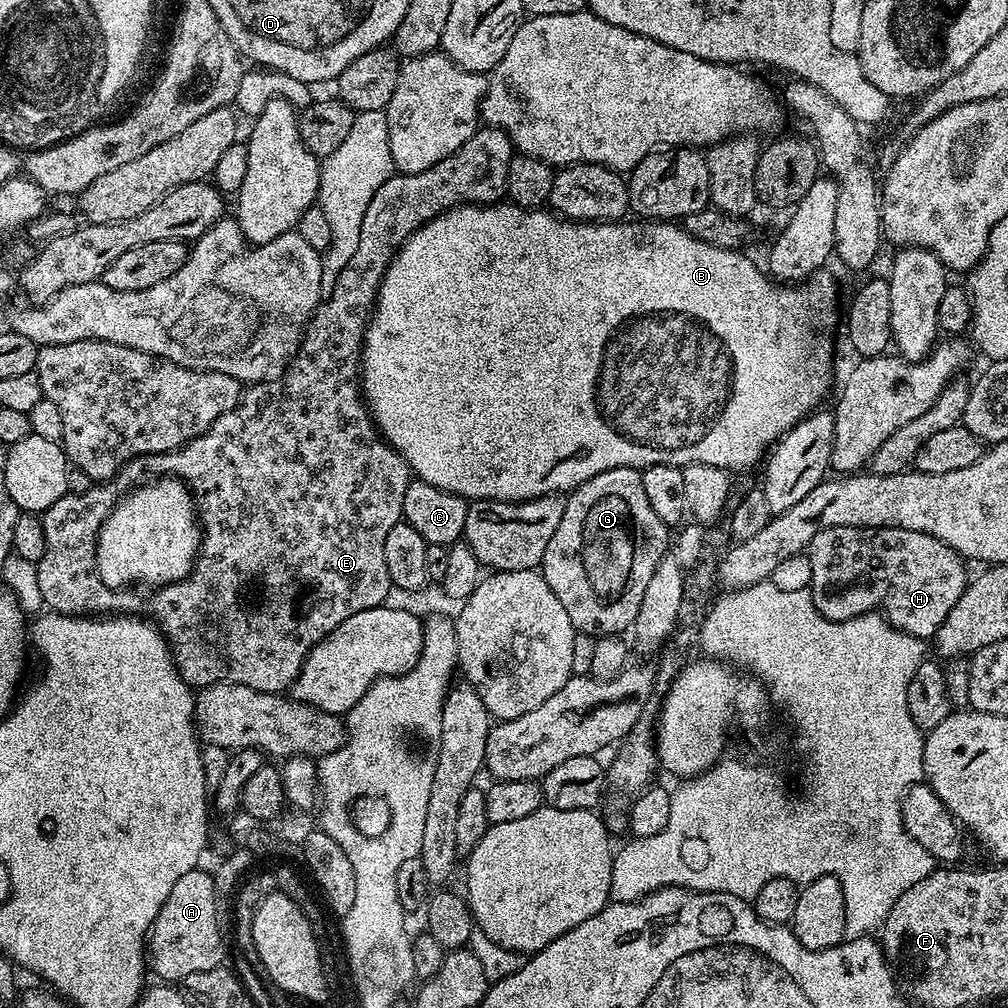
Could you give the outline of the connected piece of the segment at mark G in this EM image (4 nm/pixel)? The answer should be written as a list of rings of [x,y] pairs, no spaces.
[[[615,468],[606,470],[602,474],[594,474],[594,478],[590,478],[585,484],[579,484],[577,488],[567,493],[562,510],[562,522],[558,522],[558,530],[554,530],[546,546],[542,575],[544,581],[550,586],[550,590],[554,590],[554,598],[558,598],[558,602],[562,602],[562,607],[566,609],[566,614],[570,614],[570,622],[576,628],[577,633],[595,638],[624,634],[631,629],[638,614],[638,606],[642,606],[642,594],[646,594],[646,586],[658,562],[669,551],[668,532],[670,532],[669,525],[664,524],[662,518],[658,518],[658,514],[654,514],[654,506],[650,506],[650,498],[646,498],[646,490],[642,490],[640,472],[635,468]]]

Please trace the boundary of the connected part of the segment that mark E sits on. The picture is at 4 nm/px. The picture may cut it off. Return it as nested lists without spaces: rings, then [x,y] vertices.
[[[480,126],[469,140],[462,142],[462,146],[458,146],[458,150],[450,154],[450,158],[434,162],[430,170],[401,172],[382,182],[374,198],[370,198],[370,206],[366,206],[366,215],[362,218],[362,231],[358,234],[358,247],[354,249],[354,258],[346,262],[342,274],[338,274],[334,282],[334,290],[327,293],[316,307],[315,314],[304,330],[300,349],[288,361],[284,375],[279,377],[278,382],[261,380],[259,384],[245,387],[234,410],[222,414],[222,418],[215,420],[198,438],[194,438],[174,452],[157,452],[156,455],[149,456],[143,461],[145,474],[152,476],[148,478],[168,475],[176,477],[191,489],[192,499],[195,501],[195,511],[202,535],[192,572],[184,580],[164,584],[149,591],[148,601],[144,604],[145,613],[143,612],[143,615],[155,621],[160,631],[164,633],[164,639],[172,649],[172,661],[176,663],[176,671],[193,689],[209,688],[211,684],[241,684],[259,692],[287,693],[298,678],[300,667],[304,665],[309,650],[315,644],[322,642],[322,638],[326,638],[335,628],[342,626],[346,618],[362,610],[381,607],[387,601],[384,599],[387,598],[388,592],[393,591],[390,574],[386,570],[386,534],[390,534],[390,530],[394,530],[394,526],[401,523],[404,515],[402,498],[406,498],[410,469],[408,463],[380,435],[380,429],[372,420],[372,413],[368,411],[368,405],[364,402],[360,382],[360,354],[364,327],[368,325],[368,318],[376,307],[376,293],[380,291],[384,271],[388,269],[388,263],[396,257],[396,251],[404,245],[408,236],[438,214],[456,207],[461,202],[483,206],[503,201],[508,191],[506,174],[510,170],[510,158],[513,155],[512,139],[502,129]]]

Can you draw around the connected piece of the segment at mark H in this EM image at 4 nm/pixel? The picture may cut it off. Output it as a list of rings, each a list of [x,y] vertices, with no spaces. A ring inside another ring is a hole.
[[[830,526],[814,534],[806,555],[813,575],[812,601],[826,619],[849,620],[879,610],[893,628],[920,640],[935,637],[970,579],[964,557],[918,530]]]

